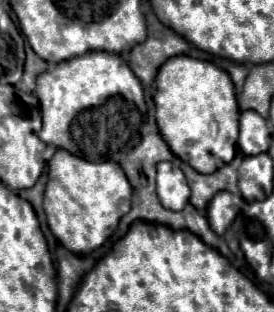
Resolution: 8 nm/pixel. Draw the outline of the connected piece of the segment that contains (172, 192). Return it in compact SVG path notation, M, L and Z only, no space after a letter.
M172 162L158 164L156 192L158 192L162 206L168 210L182 210L190 198L190 188L186 184L182 170L174 166Z

